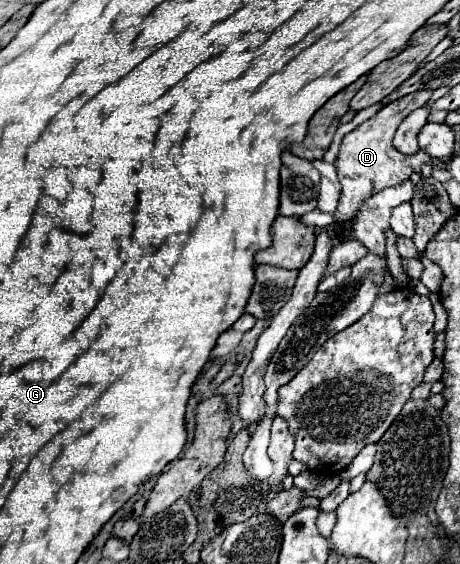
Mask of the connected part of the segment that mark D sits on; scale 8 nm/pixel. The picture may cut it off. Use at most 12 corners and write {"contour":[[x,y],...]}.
{"contour":[[431,92],[389,102],[345,134],[335,162],[341,198],[333,236],[349,238],[369,196],[407,180],[427,152],[407,156],[395,130]]}

